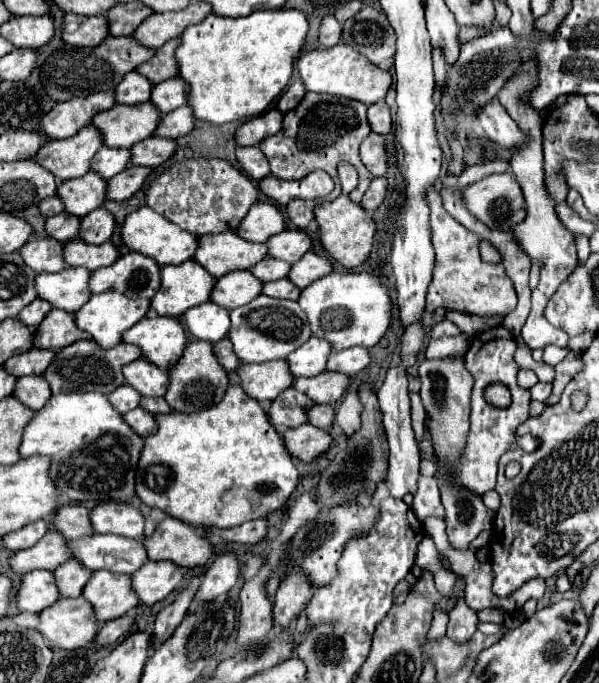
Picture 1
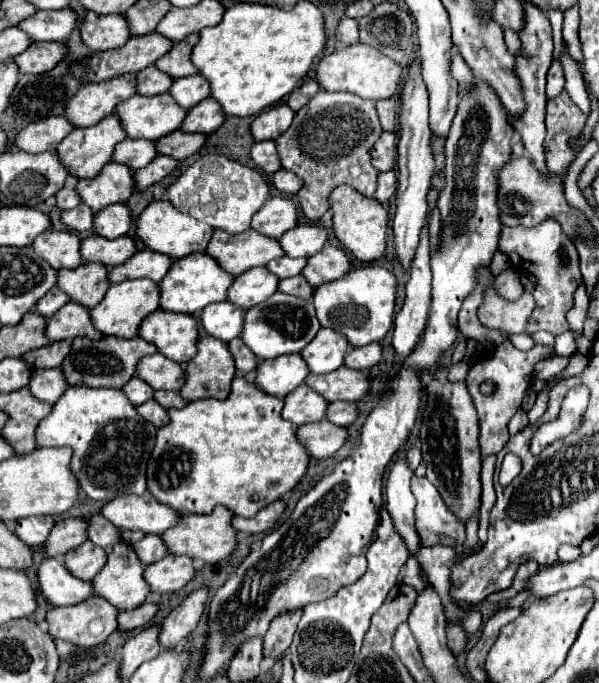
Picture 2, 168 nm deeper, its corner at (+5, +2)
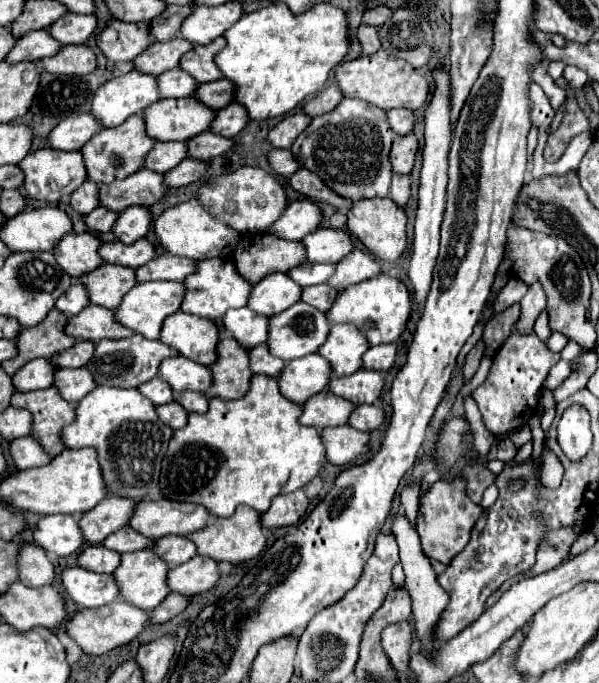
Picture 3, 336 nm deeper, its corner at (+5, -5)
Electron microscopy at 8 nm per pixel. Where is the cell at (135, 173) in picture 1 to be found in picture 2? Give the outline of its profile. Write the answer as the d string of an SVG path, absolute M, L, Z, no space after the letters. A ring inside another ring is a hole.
M158 155L148 167L144 169L138 169L134 173L134 179L136 179L136 189L138 191L144 191L146 187L162 181L164 177L168 177L174 169L176 169L178 161L172 159L172 157L164 157L164 155Z

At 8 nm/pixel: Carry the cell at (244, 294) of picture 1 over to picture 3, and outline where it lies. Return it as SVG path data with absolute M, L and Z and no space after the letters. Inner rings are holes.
M272 272L270 276L264 276L258 284L252 286L246 306L256 314L272 316L296 304L300 300L300 292L302 288L286 274Z

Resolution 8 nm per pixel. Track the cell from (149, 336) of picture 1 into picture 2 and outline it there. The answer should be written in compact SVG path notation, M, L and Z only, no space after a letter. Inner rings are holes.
M158 309L142 321L138 335L154 343L162 355L180 365L186 365L196 355L198 323L192 315Z

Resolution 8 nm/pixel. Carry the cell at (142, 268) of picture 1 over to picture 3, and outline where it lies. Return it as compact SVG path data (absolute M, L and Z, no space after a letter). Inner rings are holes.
M156 256L148 264L136 268L136 282L148 282L148 280L184 280L188 272L196 268L196 260L184 260L178 256Z

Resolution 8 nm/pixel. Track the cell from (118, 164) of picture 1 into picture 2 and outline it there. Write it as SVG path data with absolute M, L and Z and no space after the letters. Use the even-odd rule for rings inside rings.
M126 139L120 145L116 145L114 161L128 165L130 169L142 169L156 157L156 141L148 139Z

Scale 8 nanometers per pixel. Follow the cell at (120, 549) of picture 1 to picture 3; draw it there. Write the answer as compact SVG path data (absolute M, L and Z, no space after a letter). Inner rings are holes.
M162 536L154 542L152 550L170 566L184 564L196 556L196 546L184 536Z

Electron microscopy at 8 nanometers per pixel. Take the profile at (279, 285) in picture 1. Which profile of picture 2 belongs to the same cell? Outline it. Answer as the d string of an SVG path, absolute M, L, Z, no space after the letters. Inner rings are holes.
M298 275L298 277L282 279L282 281L280 281L280 291L290 293L290 295L300 297L300 299L310 299L312 293L314 293L314 287L308 285L308 281L306 281L302 275Z

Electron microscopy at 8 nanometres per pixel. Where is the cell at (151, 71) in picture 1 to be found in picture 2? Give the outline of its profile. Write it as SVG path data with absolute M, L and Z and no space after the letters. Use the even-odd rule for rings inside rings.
M192 33L190 37L182 39L180 43L176 43L172 47L172 51L168 51L160 61L156 61L156 67L164 73L172 73L172 77L188 77L188 75L196 75L198 71L192 65L192 49L198 41L198 33Z

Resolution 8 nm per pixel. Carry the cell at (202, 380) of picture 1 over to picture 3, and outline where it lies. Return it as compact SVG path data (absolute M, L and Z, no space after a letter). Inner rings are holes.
M226 338L216 346L216 362L210 366L212 384L204 392L208 398L236 400L244 396L252 372L248 372L246 350L236 344L236 340Z

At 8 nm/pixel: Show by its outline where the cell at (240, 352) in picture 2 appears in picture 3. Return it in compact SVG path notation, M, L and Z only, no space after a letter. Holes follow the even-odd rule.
M264 344L250 348L248 360L250 360L252 374L276 376L276 374L280 374L280 368L284 368L284 360L276 360L274 356L268 356L268 348L264 348Z

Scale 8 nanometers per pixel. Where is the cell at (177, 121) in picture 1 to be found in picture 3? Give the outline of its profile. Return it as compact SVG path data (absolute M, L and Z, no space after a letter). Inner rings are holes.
M230 102L226 108L216 110L214 120L210 122L210 132L220 134L224 138L232 138L236 136L248 122L248 116L244 112L244 108L240 108L240 104Z

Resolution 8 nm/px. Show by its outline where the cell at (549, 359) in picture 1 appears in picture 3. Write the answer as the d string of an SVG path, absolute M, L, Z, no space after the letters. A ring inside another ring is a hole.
M544 310L544 312L538 316L536 326L534 326L534 332L536 332L536 336L538 336L542 342L546 342L546 340L550 338L552 330L548 328L548 314L546 314L546 310Z

